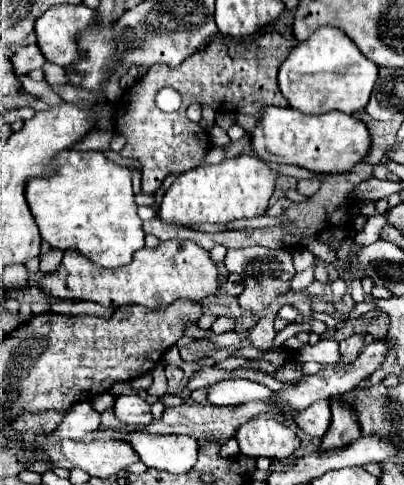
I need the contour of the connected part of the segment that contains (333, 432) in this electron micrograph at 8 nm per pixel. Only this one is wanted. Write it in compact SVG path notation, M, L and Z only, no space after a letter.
M331 400L331 412L333 412L331 426L319 446L319 450L323 452L329 452L333 448L345 448L345 444L351 444L353 440L361 438L357 416L353 414L351 408L347 408L345 402L339 404L337 400Z

